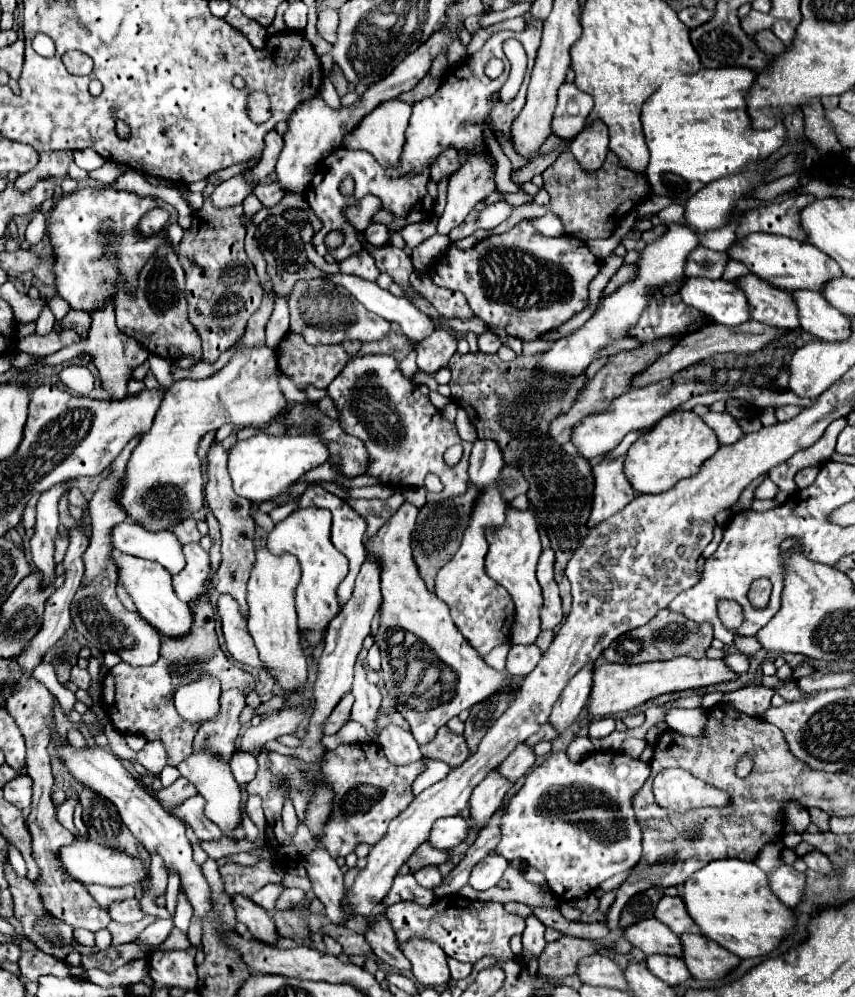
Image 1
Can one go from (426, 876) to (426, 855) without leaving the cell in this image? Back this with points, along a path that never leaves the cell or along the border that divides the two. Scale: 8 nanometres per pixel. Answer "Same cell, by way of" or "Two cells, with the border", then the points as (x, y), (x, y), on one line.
Two cells, with the border (412, 874), (412, 872), (415, 872), (417, 869), (420, 869), (421, 867), (427, 865), (437, 866)

